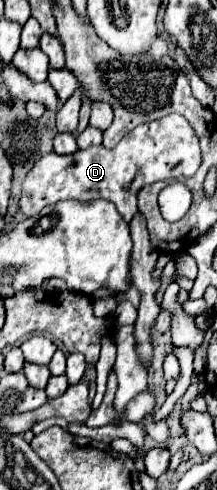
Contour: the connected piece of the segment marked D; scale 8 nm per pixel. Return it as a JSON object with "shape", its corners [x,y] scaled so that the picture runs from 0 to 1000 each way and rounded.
{"shape":[[[788,231],[751,243],[622,259],[521,304],[484,304],[475,296],[456,296],[364,304],[327,316],[263,312],[198,316],[106,369],[106,402],[88,427],[124,443],[143,443],[171,439],[198,422],[290,406],[346,410],[502,406],[530,414],[539,431],[576,443],[576,451],[604,451],[604,443],[631,435],[631,390],[659,378],[880,361],[917,345],[917,337],[926,304],[889,259],[843,235]]]}

